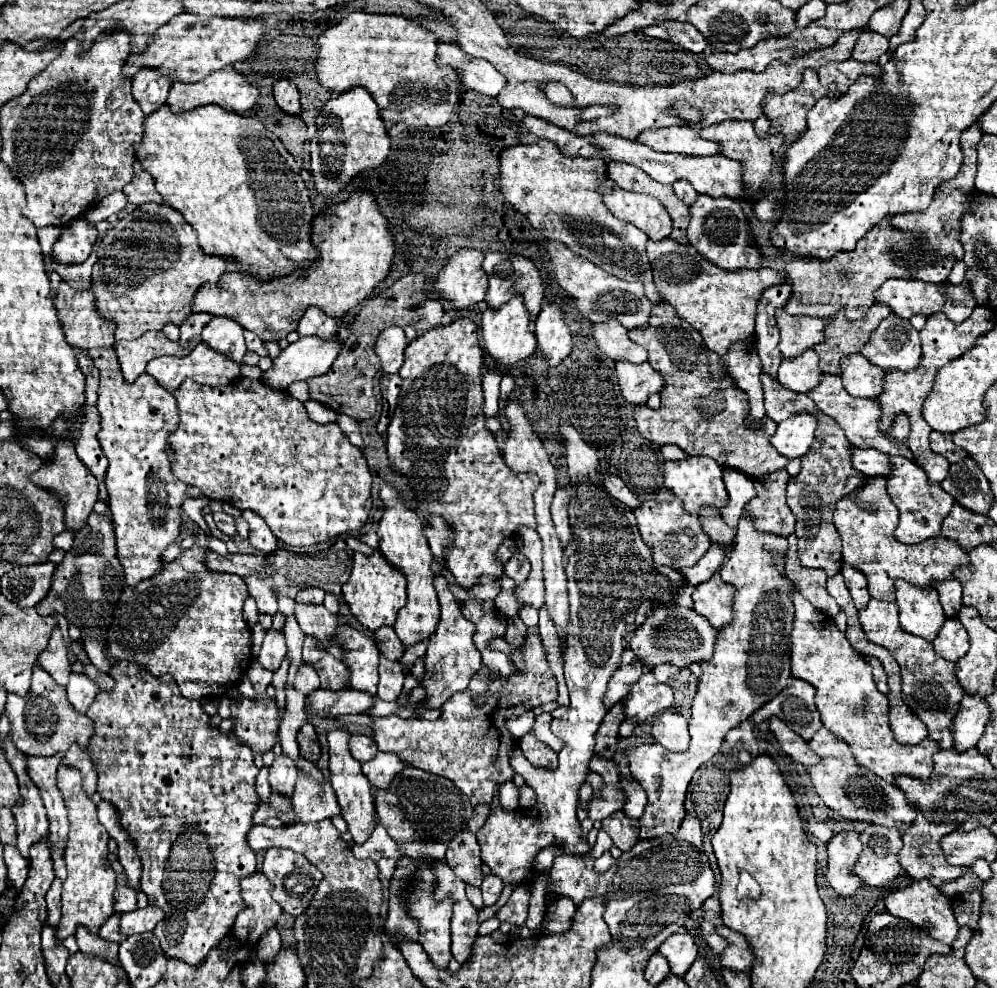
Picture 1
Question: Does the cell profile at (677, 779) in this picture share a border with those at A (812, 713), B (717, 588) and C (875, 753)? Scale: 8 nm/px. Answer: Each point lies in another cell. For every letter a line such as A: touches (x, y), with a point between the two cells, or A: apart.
A: touches (772, 698)
B: touches (732, 598)
C: touches (791, 631)

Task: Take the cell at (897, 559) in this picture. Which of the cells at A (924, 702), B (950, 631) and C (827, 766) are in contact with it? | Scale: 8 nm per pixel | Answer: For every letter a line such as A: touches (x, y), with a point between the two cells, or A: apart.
A: touches (882, 600)
B: apart
C: apart

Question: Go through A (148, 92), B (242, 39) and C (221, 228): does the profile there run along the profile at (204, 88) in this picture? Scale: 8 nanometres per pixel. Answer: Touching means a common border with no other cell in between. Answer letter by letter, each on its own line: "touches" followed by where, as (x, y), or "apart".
A: touches (168, 92)
B: touches (204, 78)
C: touches (203, 105)

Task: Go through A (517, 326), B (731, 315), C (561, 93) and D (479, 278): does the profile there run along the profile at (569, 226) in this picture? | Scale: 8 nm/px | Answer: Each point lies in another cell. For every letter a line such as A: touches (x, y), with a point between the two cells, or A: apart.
A: apart
B: touches (652, 272)
C: apart
D: apart

